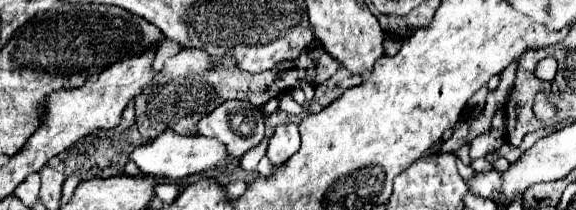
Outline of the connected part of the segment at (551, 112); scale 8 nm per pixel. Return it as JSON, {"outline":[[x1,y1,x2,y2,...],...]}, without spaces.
{"outline":[[540,91,535,98,534,112,538,119,549,121,549,117,555,117,555,107,547,103,547,95]]}

